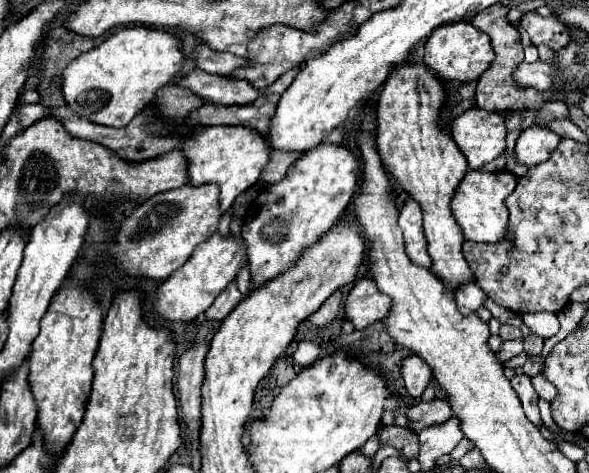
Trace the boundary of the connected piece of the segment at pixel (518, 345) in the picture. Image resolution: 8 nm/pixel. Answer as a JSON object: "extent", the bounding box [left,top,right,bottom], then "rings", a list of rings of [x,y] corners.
{"extent":[497,338,525,362],"rings":[[[523,338],[507,340],[507,342],[503,344],[503,348],[497,352],[497,358],[499,358],[501,362],[505,362],[505,360],[509,360],[509,358],[513,358],[513,356],[519,356],[523,350],[525,350],[525,348],[523,348]]]}

